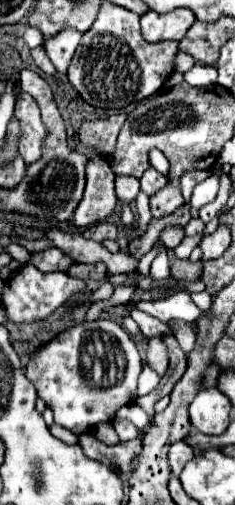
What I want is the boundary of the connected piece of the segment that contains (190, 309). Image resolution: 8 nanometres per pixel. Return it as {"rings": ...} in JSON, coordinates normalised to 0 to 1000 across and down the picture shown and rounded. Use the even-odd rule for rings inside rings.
{"rings":[[[732,580],[681,596],[596,596],[570,604],[579,612],[681,632],[681,636],[791,636],[834,640],[860,632],[868,616],[826,604],[800,580]]]}

